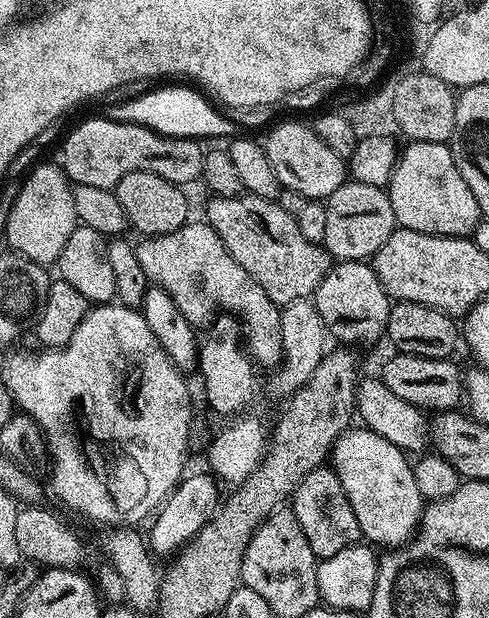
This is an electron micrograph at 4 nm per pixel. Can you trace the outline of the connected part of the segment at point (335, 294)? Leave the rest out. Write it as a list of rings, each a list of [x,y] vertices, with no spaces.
[[[359,259],[333,262],[318,285],[314,302],[325,329],[337,344],[351,344],[351,339],[369,339],[376,343],[388,330],[393,300],[378,281],[378,273],[371,262]]]

